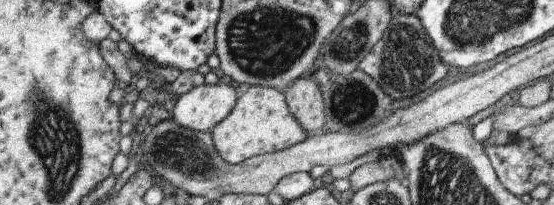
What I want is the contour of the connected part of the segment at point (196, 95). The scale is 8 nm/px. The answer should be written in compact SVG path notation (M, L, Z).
M222 77L218 85L202 83L176 98L172 121L184 129L211 133L234 109L238 99L237 85Z

